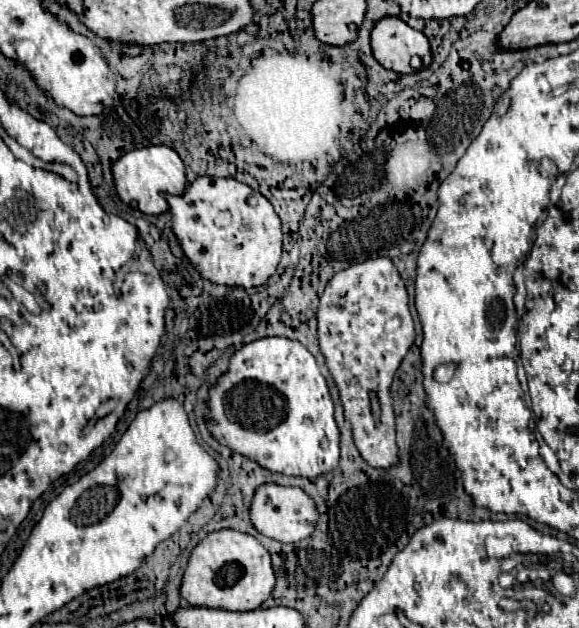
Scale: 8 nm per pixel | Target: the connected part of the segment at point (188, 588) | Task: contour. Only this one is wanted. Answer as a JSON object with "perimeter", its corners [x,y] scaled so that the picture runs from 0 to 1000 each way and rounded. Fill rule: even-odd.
{"perimeter":[[[378,842],[361,849],[330,881],[313,951],[333,967],[364,967],[392,973],[437,973],[468,947],[475,912],[465,877],[434,852],[406,842]]]}

